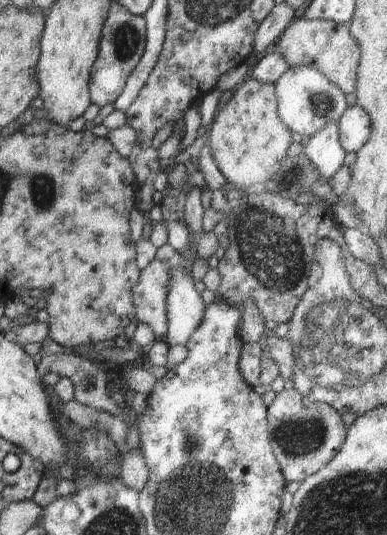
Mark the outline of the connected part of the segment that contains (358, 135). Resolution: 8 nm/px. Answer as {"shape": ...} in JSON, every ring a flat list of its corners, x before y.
{"shape":[[349,106,339,118,340,142,347,153,357,153,371,135,371,123,365,109]]}

